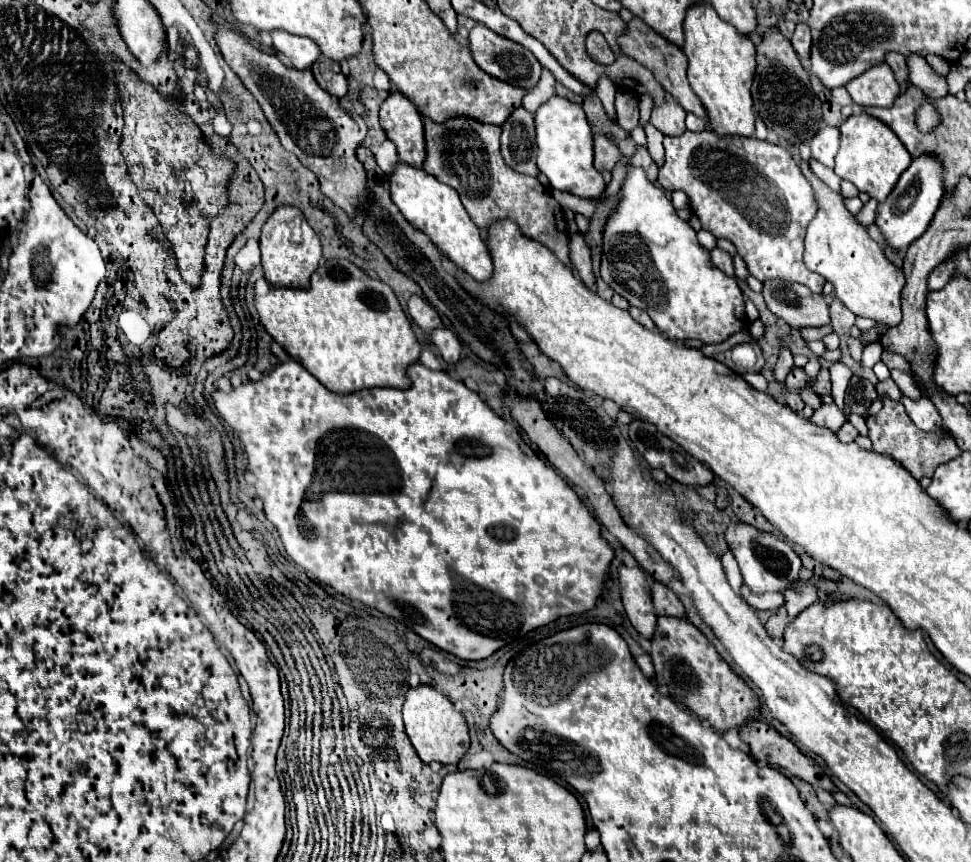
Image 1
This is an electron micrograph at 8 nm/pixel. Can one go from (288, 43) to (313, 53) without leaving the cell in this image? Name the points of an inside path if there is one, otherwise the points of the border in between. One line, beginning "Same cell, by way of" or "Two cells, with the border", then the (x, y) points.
Same cell, by way of (312, 54)

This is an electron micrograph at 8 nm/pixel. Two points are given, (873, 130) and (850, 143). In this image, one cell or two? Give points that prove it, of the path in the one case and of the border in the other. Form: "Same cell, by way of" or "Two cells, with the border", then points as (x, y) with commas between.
Same cell, by way of (863, 140)

